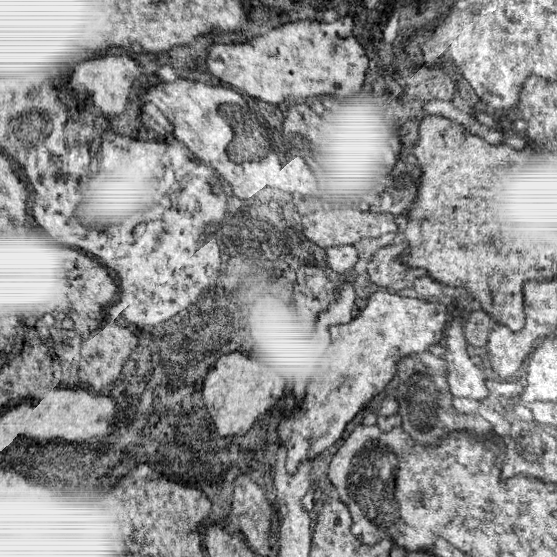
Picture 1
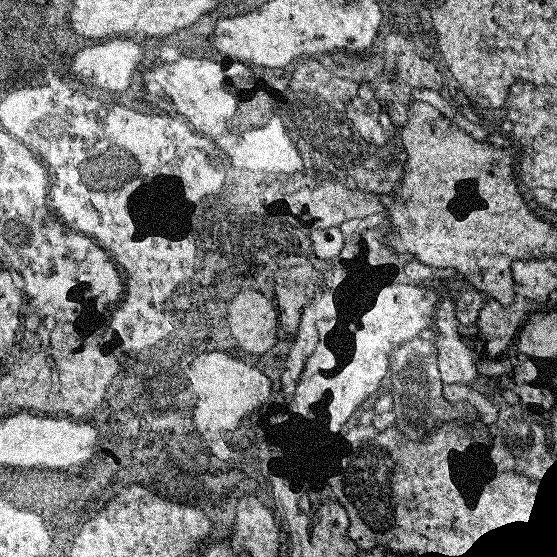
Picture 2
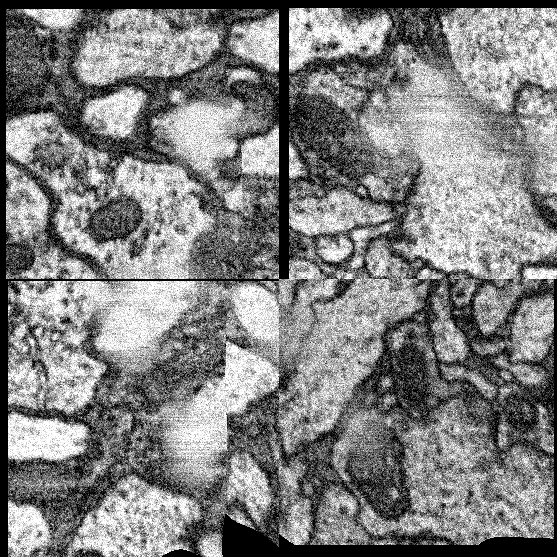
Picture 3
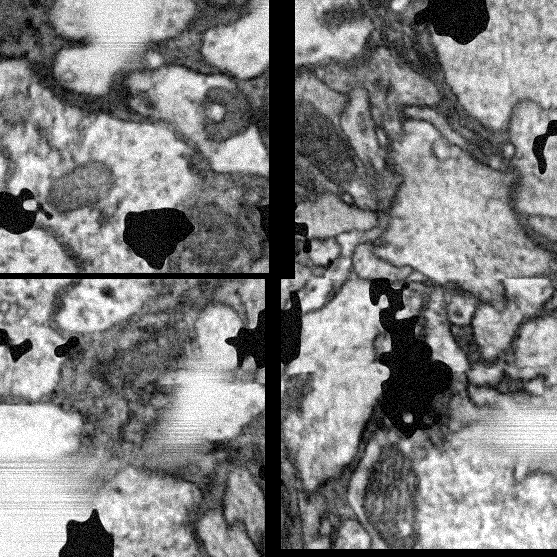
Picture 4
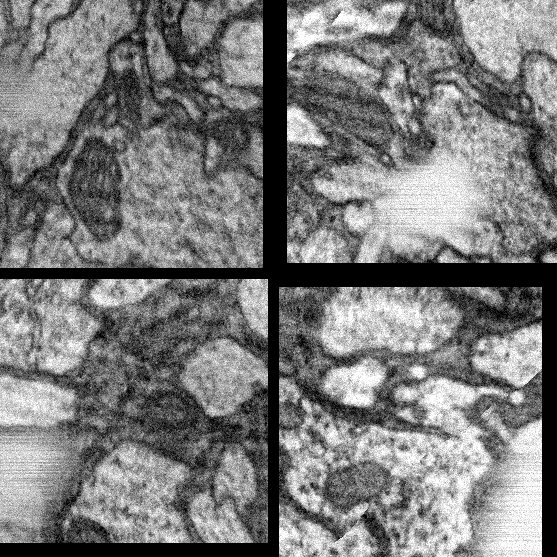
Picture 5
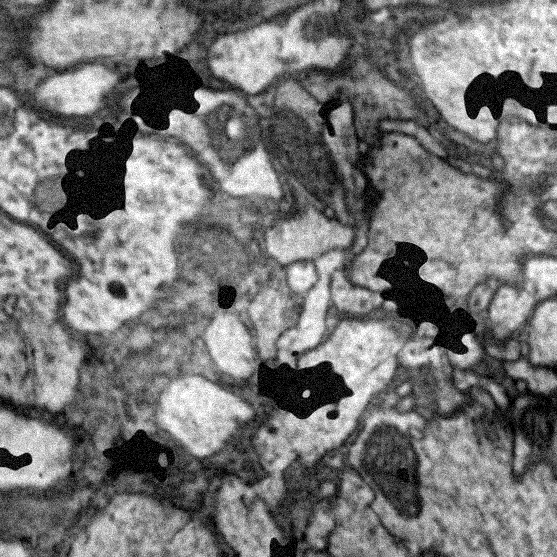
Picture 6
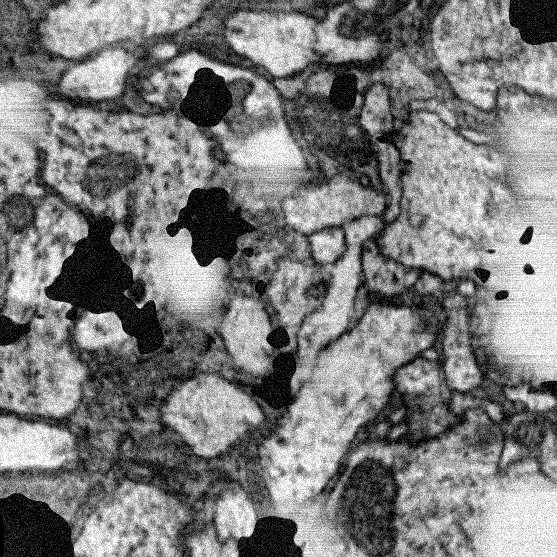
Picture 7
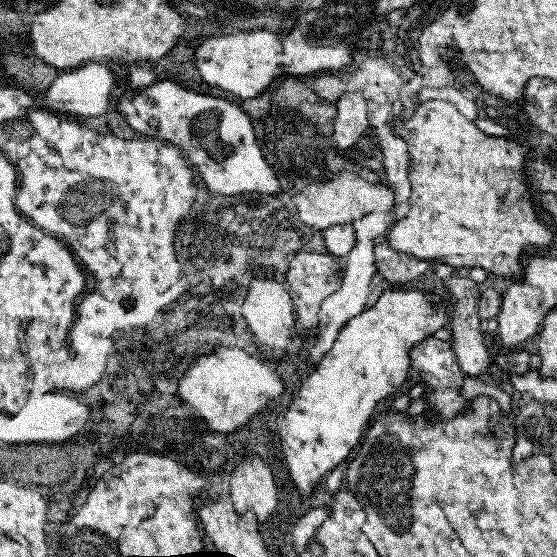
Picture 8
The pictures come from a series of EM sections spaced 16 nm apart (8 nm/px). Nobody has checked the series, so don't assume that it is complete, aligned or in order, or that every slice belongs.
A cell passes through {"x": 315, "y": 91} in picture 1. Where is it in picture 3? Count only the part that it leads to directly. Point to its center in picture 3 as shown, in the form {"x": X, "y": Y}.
{"x": 353, "y": 23}

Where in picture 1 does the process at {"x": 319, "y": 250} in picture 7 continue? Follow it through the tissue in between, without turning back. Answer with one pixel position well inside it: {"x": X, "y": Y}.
{"x": 341, "y": 259}

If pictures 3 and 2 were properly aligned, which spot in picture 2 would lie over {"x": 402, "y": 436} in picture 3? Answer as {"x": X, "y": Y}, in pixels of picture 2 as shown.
{"x": 396, "y": 454}

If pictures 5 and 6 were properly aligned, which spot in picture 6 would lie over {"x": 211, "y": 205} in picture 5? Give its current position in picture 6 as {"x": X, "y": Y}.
{"x": 516, "y": 512}

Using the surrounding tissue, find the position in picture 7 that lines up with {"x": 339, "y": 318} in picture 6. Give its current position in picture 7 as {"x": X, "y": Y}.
{"x": 370, "y": 299}

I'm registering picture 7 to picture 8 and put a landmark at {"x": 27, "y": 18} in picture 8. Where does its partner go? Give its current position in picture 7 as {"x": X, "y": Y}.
{"x": 31, "y": 14}

